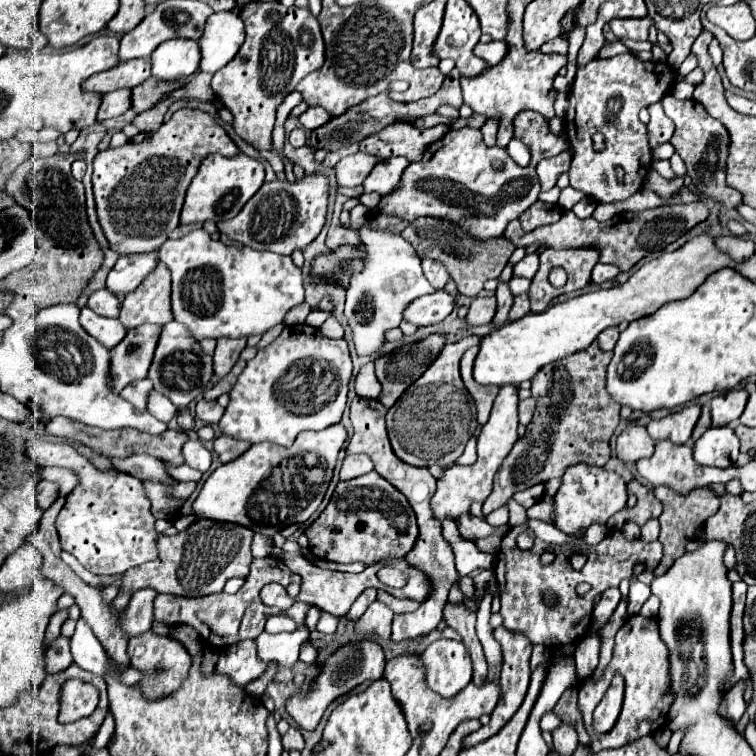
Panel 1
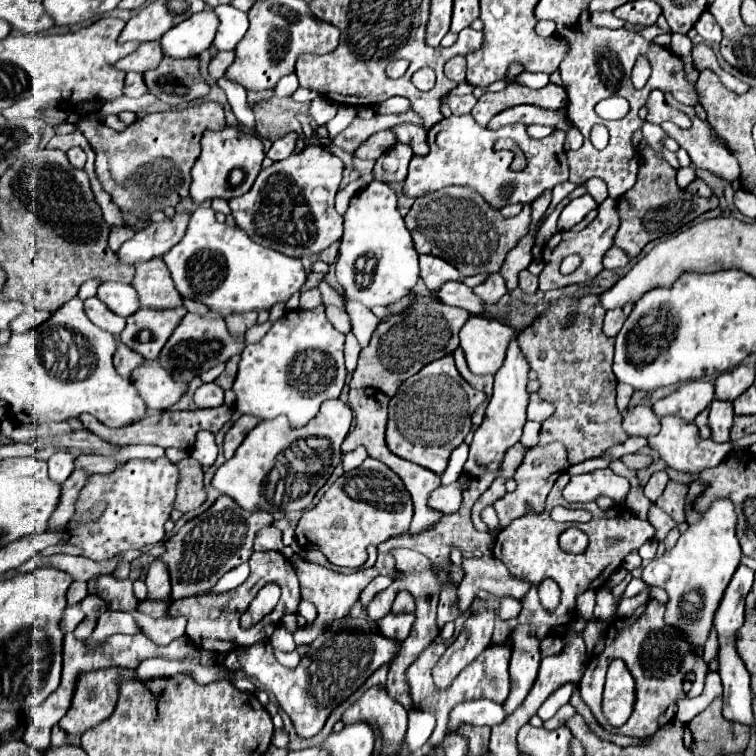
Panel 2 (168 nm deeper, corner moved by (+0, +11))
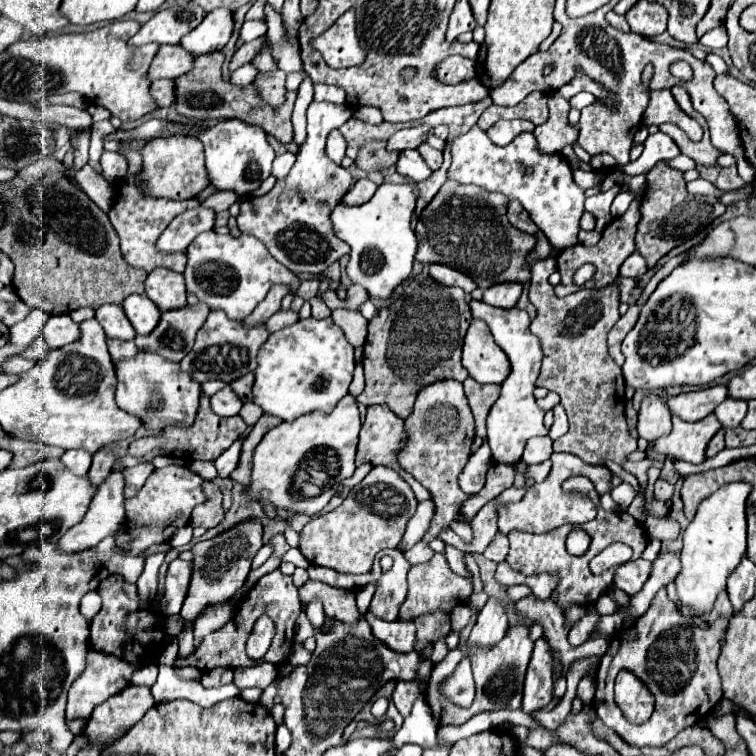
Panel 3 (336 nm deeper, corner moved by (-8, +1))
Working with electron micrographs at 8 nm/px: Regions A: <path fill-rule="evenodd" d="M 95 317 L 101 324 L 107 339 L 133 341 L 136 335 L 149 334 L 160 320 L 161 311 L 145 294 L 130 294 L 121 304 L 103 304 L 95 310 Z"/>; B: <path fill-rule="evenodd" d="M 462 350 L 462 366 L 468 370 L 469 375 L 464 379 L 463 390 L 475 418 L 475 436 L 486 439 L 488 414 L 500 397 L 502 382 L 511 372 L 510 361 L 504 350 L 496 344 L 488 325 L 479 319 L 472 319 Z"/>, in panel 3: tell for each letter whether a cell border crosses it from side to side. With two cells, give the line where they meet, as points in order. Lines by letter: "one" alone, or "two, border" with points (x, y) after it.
A: two, border (119, 304), (125, 317), (137, 334)
B: two, border (469, 377), (471, 376), (481, 383), (497, 383), (500, 385)

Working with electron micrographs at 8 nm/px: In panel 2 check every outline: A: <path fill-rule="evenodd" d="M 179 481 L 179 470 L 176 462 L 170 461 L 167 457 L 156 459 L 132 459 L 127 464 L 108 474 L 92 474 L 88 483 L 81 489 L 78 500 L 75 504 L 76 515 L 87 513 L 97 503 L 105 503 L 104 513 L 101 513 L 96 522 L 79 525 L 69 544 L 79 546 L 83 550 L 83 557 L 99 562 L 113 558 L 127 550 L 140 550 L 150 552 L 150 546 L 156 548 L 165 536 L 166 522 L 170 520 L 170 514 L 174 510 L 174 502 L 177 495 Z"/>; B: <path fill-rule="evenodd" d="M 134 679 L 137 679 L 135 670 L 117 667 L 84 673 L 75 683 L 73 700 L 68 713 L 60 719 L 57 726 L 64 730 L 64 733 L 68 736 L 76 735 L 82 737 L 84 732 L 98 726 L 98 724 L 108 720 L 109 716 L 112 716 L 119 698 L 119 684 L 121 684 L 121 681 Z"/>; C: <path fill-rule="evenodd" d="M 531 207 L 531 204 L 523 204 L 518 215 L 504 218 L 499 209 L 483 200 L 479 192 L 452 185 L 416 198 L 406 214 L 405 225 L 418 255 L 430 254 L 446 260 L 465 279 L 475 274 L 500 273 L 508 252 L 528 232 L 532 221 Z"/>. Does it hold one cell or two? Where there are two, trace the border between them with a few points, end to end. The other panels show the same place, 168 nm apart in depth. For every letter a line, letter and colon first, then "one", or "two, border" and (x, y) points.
A: one
B: one
C: one

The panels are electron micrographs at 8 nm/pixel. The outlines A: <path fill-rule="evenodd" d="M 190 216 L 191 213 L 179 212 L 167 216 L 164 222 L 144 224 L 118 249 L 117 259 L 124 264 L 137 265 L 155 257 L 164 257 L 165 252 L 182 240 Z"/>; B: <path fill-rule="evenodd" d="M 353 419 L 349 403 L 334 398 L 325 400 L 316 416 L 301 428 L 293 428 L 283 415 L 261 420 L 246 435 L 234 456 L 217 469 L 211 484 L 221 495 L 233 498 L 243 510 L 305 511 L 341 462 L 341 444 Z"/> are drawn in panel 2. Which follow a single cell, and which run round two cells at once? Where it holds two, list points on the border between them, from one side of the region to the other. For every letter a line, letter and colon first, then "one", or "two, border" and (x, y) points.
A: one
B: one

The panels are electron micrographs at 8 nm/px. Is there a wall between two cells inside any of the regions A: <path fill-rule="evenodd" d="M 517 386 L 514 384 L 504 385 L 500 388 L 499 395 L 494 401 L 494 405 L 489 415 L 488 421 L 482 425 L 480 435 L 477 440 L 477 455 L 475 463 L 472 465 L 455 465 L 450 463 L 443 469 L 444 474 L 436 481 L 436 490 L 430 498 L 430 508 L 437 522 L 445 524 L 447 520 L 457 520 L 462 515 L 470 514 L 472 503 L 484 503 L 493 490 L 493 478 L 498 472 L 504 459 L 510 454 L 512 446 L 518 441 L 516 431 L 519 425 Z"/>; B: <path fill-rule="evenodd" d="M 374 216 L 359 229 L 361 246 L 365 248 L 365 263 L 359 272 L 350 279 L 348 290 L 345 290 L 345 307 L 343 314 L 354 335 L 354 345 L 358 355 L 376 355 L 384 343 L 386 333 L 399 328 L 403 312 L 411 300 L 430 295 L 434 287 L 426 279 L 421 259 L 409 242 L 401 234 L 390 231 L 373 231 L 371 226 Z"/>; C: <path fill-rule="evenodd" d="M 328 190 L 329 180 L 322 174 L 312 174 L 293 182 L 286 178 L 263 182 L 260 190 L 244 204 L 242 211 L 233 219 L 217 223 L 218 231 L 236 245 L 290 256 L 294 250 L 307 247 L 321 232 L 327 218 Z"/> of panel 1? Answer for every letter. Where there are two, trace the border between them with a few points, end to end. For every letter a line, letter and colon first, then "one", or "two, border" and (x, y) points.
A: one
B: one
C: one

